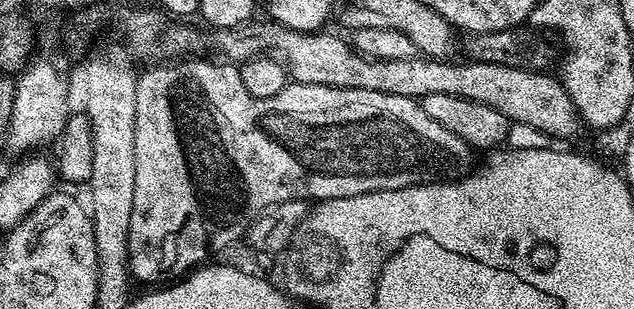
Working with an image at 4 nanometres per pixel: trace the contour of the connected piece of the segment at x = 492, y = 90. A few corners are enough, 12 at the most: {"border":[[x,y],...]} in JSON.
{"border":[[169,28],[177,54],[268,54],[296,83],[420,101],[451,94],[565,140],[583,128],[556,75],[414,54],[370,60],[329,30]]}

